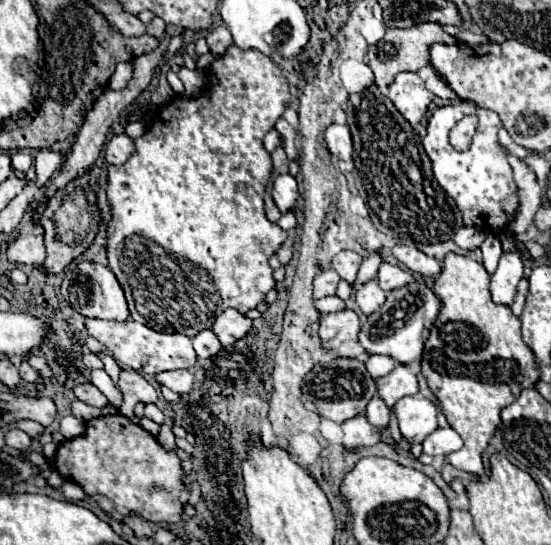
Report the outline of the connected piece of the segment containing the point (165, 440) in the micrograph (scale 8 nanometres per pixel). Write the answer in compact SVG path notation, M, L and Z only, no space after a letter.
M164 423L160 425L158 441L160 441L160 445L166 447L168 451L174 451L174 447L176 447L176 443L174 443L174 433L172 433L172 429L170 429L168 425L164 425Z

